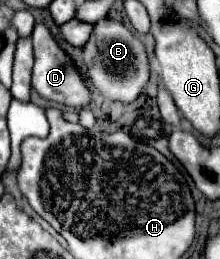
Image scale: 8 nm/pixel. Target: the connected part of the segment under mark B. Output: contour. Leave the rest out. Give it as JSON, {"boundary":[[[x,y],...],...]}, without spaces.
{"boundary":[[[110,18],[94,24],[94,34],[84,46],[82,72],[86,74],[88,82],[96,92],[100,92],[108,100],[120,100],[120,102],[136,100],[150,78],[148,56],[142,42],[128,28]]]}

